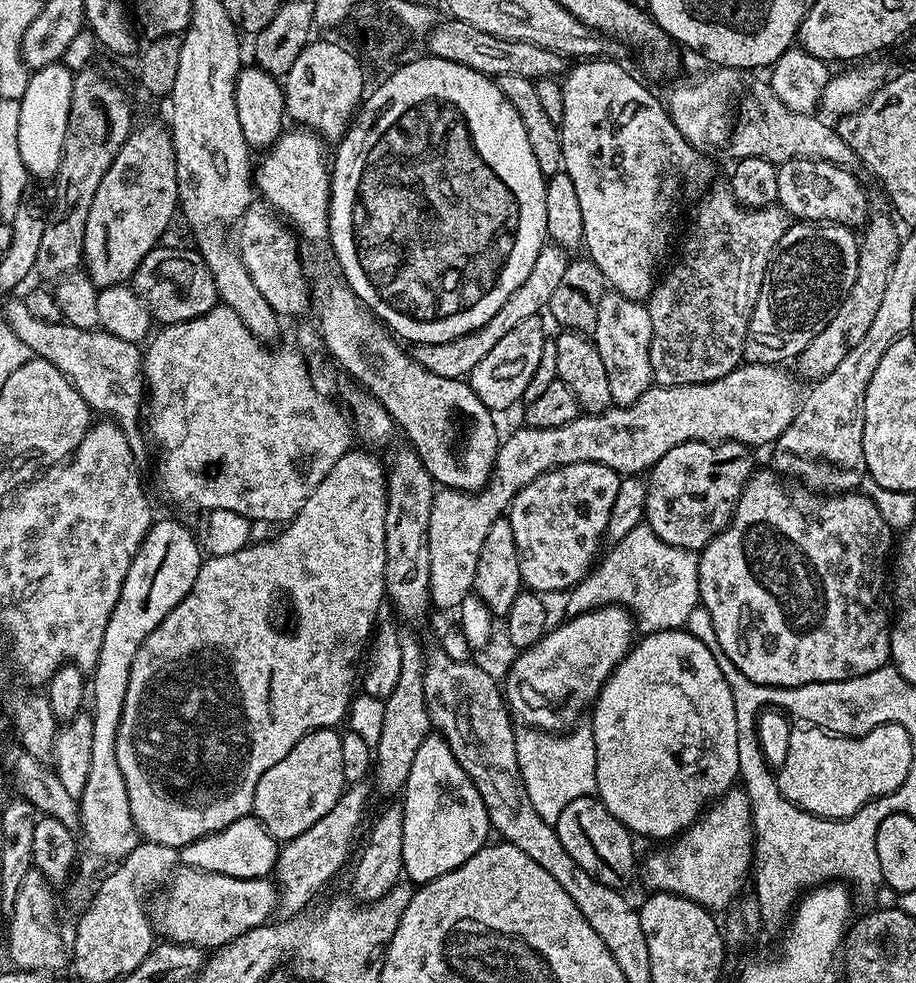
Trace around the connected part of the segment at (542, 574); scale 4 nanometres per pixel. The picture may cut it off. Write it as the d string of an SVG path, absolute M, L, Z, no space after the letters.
M578 462L543 472L512 499L506 518L514 529L520 579L525 589L564 594L592 571L601 551L600 540L602 544L608 531L621 479L621 473L610 466Z

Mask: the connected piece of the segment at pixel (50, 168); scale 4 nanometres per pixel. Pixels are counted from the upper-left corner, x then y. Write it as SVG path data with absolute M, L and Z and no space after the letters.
M63 62L35 69L28 77L26 90L19 97L18 150L26 162L29 177L51 181L62 162L66 122L70 118L70 94L74 73Z

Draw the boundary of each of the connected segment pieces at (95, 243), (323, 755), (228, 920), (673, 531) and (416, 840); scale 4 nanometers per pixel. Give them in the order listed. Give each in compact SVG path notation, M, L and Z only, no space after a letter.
M160 124L133 127L126 142L118 150L114 162L110 162L110 170L102 174L102 182L94 193L94 203L91 204L90 214L86 218L82 268L92 279L96 289L113 288L116 284L127 285L131 281L142 258L146 258L146 254L150 254L150 250L163 241L160 239L171 226L172 215L177 215L179 202L178 174L171 131Z
M319 728L310 734L306 734L282 758L282 762L270 766L266 774L258 782L258 790L254 790L254 806L252 811L261 826L276 839L277 842L287 842L298 838L302 830L310 830L322 814L326 814L340 801L340 796L346 791L344 775L342 774L342 742L341 733L336 728Z
M182 866L174 872L167 888L151 903L150 916L157 933L160 936L162 934L163 939L175 944L188 944L205 950L215 950L238 938L238 934L246 934L246 930L254 930L258 926L269 923L273 919L272 911L275 913L277 908L278 888L271 879L234 878L221 872L211 872L207 868L198 870Z
M695 440L682 446L674 446L674 450L666 450L666 454L658 458L658 462L646 476L648 489L644 520L650 530L654 530L654 534L658 534L658 538L662 538L662 542L670 546L699 553L700 549L707 546L732 520L732 513L736 511L736 503L742 494L744 483L751 478L754 471L752 452L753 449L749 445L740 444L737 440Z
M429 734L418 746L404 783L402 807L402 872L413 885L429 884L442 874L450 874L489 843L490 825L482 794L439 734Z

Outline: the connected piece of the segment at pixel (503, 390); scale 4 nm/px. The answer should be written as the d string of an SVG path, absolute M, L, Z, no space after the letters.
M539 315L526 318L515 326L510 334L503 335L494 345L494 350L486 354L478 366L466 377L468 385L482 398L484 405L493 413L500 414L503 408L512 408L524 400L526 386L530 386L530 378L534 378L534 370L538 370L538 362L542 362L542 350L546 343L544 324Z

